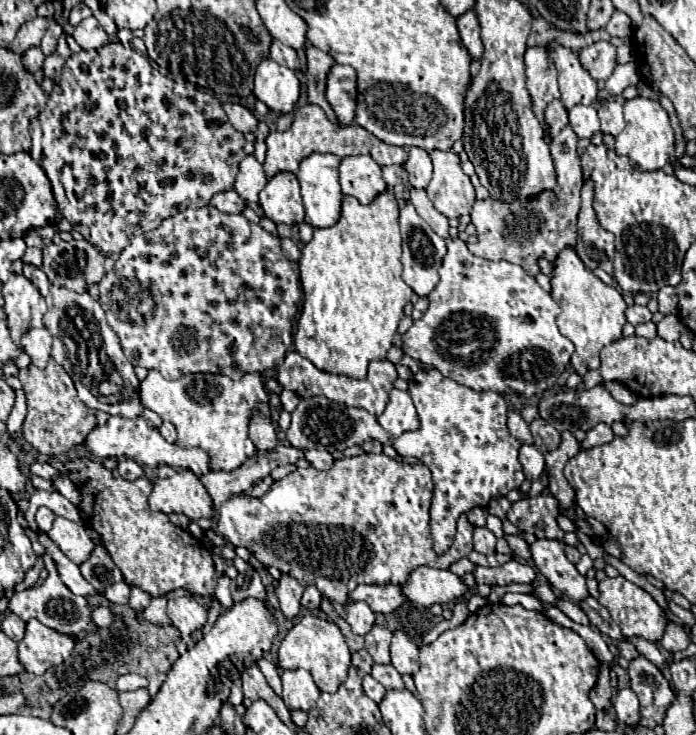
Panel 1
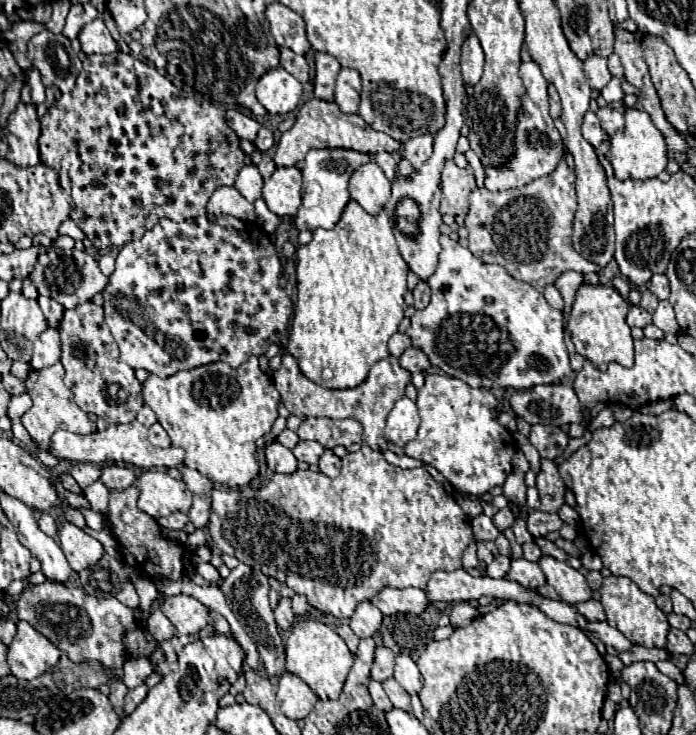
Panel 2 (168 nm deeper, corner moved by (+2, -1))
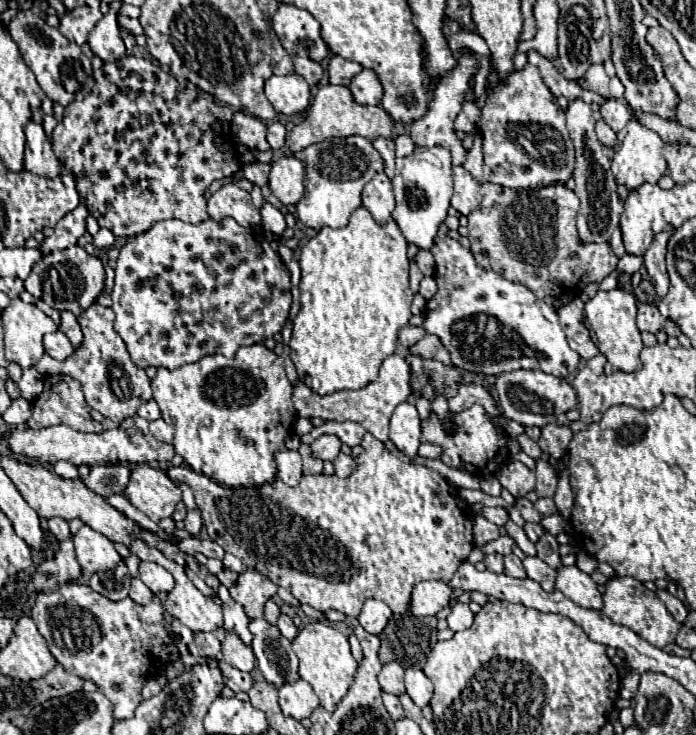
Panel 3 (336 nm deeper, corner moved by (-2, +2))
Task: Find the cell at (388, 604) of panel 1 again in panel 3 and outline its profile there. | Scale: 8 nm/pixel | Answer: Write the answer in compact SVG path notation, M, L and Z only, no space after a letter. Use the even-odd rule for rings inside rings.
M432 580L432 582L420 582L412 590L410 600L410 612L414 616L436 616L444 606L450 604L452 588L448 588L446 582Z

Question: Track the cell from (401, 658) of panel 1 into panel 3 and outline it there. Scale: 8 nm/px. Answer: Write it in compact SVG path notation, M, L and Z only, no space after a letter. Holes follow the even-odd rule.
M406 668L404 684L406 684L406 692L410 694L410 698L414 700L416 706L424 708L430 702L432 682L428 680L428 676L420 668Z

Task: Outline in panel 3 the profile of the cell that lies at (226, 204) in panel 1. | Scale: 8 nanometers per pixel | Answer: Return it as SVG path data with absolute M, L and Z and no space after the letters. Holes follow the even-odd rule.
M226 184L208 198L208 214L214 220L222 220L230 216L244 226L260 224L260 212L252 204L250 194L236 184Z

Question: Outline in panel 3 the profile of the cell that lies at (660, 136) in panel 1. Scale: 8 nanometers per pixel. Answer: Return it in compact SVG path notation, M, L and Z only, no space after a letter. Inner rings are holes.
M632 118L626 124L624 132L618 134L618 146L616 146L616 154L612 158L612 172L616 176L616 182L624 184L628 190L638 188L644 182L656 184L660 180L660 176L664 176L668 172L668 164L662 156L662 146L664 146L664 142L654 130L646 128L636 118Z

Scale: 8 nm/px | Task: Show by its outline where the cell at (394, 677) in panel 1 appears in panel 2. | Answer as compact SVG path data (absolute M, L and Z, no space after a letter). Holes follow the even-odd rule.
M388 679L388 681L384 681L382 683L382 687L384 687L384 691L386 691L386 695L390 697L390 701L392 701L392 705L396 707L396 709L402 709L402 711L406 711L406 713L410 713L412 715L412 705L410 705L410 695L394 681L394 679Z

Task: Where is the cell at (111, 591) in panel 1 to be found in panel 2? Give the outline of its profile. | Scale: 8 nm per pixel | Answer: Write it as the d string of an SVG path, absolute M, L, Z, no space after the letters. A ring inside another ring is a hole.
M126 583L122 587L122 591L116 595L116 599L120 603L124 603L126 607L138 607L138 593L136 593L136 589L134 589L132 583Z

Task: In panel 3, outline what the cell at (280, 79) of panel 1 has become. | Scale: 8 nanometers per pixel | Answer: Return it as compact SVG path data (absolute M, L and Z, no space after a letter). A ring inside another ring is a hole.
M298 74L270 76L264 86L268 102L280 114L298 114L308 108L310 88L308 82Z

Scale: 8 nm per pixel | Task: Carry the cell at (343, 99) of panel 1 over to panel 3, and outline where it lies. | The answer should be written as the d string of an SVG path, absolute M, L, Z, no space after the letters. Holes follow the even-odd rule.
M362 70L360 74L356 74L350 80L348 88L350 88L356 104L362 104L362 106L376 106L376 104L380 104L382 88L380 88L380 82L376 80L376 72Z

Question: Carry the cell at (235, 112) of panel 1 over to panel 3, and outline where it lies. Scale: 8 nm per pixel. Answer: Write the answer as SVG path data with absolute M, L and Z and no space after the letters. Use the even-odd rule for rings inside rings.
M236 112L232 120L232 134L238 138L240 144L246 144L248 148L258 148L258 150L268 150L266 142L266 124L246 112Z

